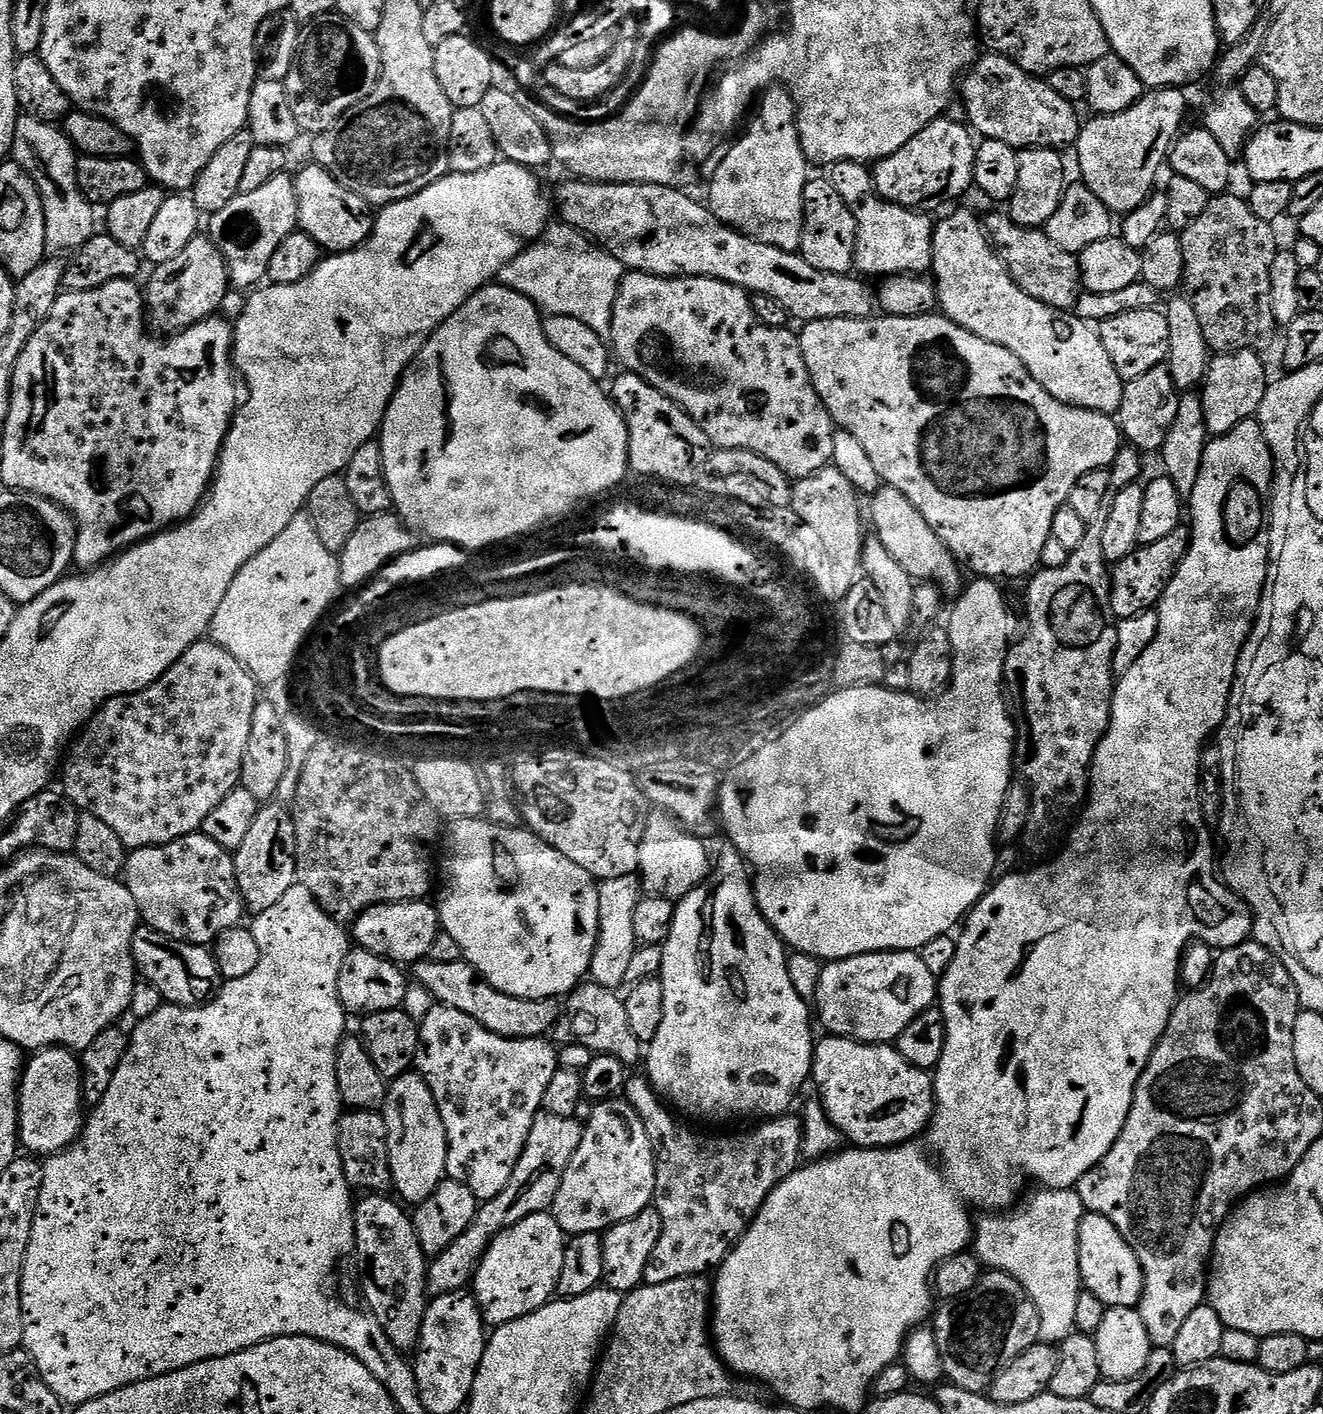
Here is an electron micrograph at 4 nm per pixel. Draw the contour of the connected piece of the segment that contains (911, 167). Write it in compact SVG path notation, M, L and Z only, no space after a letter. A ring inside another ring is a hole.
M955 118L932 120L902 150L875 161L871 169L872 185L882 200L903 208L928 210L931 204L956 200L974 184L974 162L978 140L967 123Z

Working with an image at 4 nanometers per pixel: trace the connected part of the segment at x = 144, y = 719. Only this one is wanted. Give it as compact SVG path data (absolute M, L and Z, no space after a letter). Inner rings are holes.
M211 639L201 640L199 644L190 646L190 650L186 650L186 654L182 654L182 658L178 658L171 664L150 686L137 692L131 692L129 696L115 696L114 699L107 700L105 704L101 704L96 709L92 719L75 737L70 751L63 761L64 785L62 785L62 791L64 795L70 802L76 804L81 813L102 818L102 822L106 822L106 826L110 826L110 830L114 830L114 834L118 834L124 847L129 850L169 844L192 832L201 831L210 810L214 810L214 806L218 806L218 802L222 802L222 798L226 798L226 794L230 794L230 790L234 790L239 785L242 758L246 754L246 742L250 742L250 726L253 725L254 710L258 703L256 691L258 691L256 680L244 669L242 662L238 662L238 658L234 658L232 654L222 650L222 646L212 643Z

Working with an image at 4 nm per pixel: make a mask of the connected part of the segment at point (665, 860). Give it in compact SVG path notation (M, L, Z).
M652 814L647 817L644 837L640 843L640 867L638 875L645 893L664 896L678 902L690 890L697 888L708 877L710 856L703 839L689 832L679 820L668 814Z

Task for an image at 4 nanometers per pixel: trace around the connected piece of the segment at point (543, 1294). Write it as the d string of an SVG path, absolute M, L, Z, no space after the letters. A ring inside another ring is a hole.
M548 1212L522 1218L522 1222L493 1236L470 1281L471 1291L480 1303L485 1325L509 1324L529 1316L556 1296L565 1243L565 1232Z

